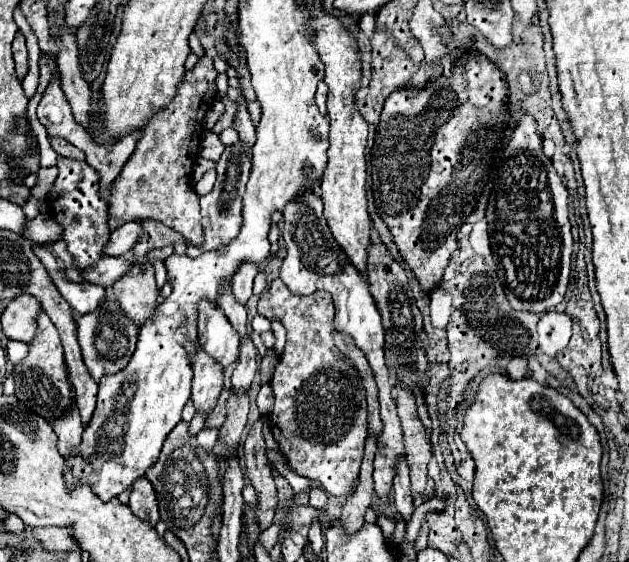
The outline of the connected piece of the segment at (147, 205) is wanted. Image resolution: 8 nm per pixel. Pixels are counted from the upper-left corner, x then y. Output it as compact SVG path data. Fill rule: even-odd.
M200 57L196 67L186 71L184 81L178 85L174 101L158 113L142 131L136 151L126 161L122 173L114 181L108 199L108 225L118 229L126 221L156 219L166 227L178 231L188 243L202 243L200 205L198 195L192 191L192 167L198 155L198 141L204 129L204 115L216 97L218 71L210 57Z

